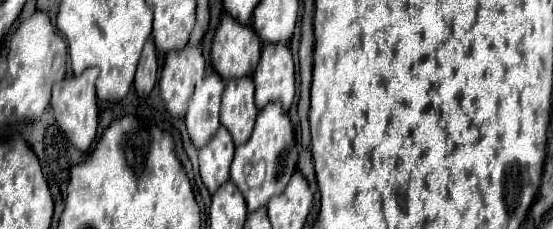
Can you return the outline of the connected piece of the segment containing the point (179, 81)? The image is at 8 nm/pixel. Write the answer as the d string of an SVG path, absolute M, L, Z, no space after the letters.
M185 45L185 49L169 51L165 55L159 91L165 103L165 109L173 117L185 117L187 101L193 95L195 83L203 77L205 59L201 47Z

